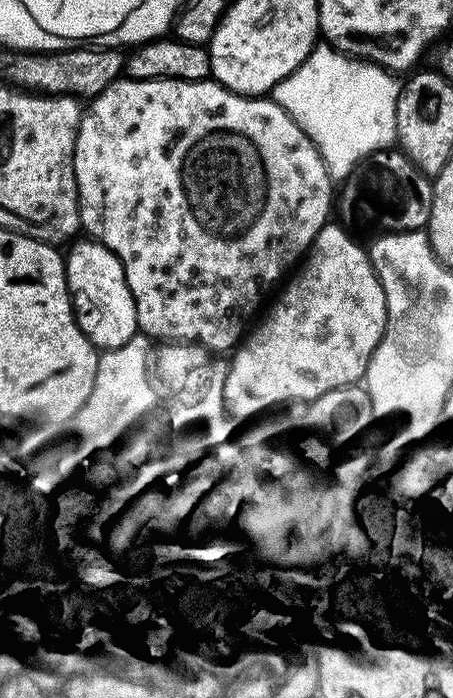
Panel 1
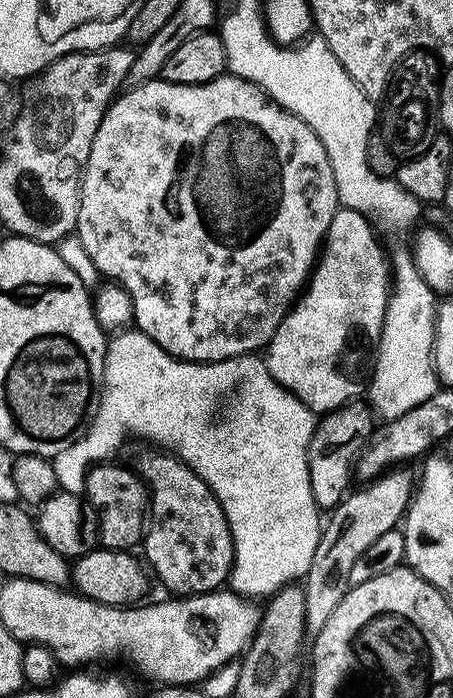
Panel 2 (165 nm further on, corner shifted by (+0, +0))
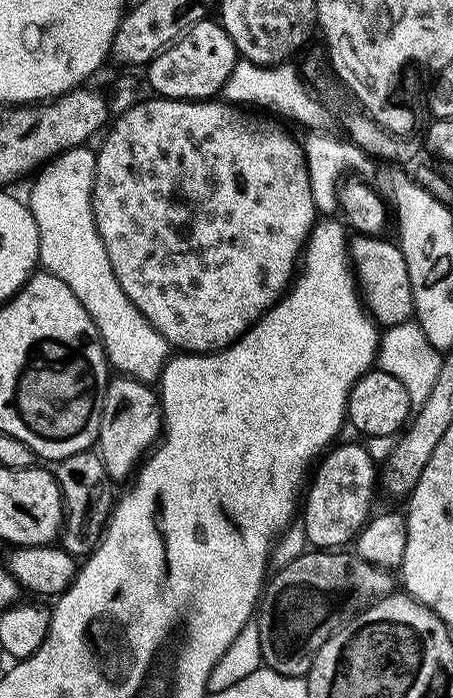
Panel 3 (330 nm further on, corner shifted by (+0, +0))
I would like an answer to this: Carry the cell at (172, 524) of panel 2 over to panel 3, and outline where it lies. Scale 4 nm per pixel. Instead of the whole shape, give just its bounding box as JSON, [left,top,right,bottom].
[98,378,162,480]

